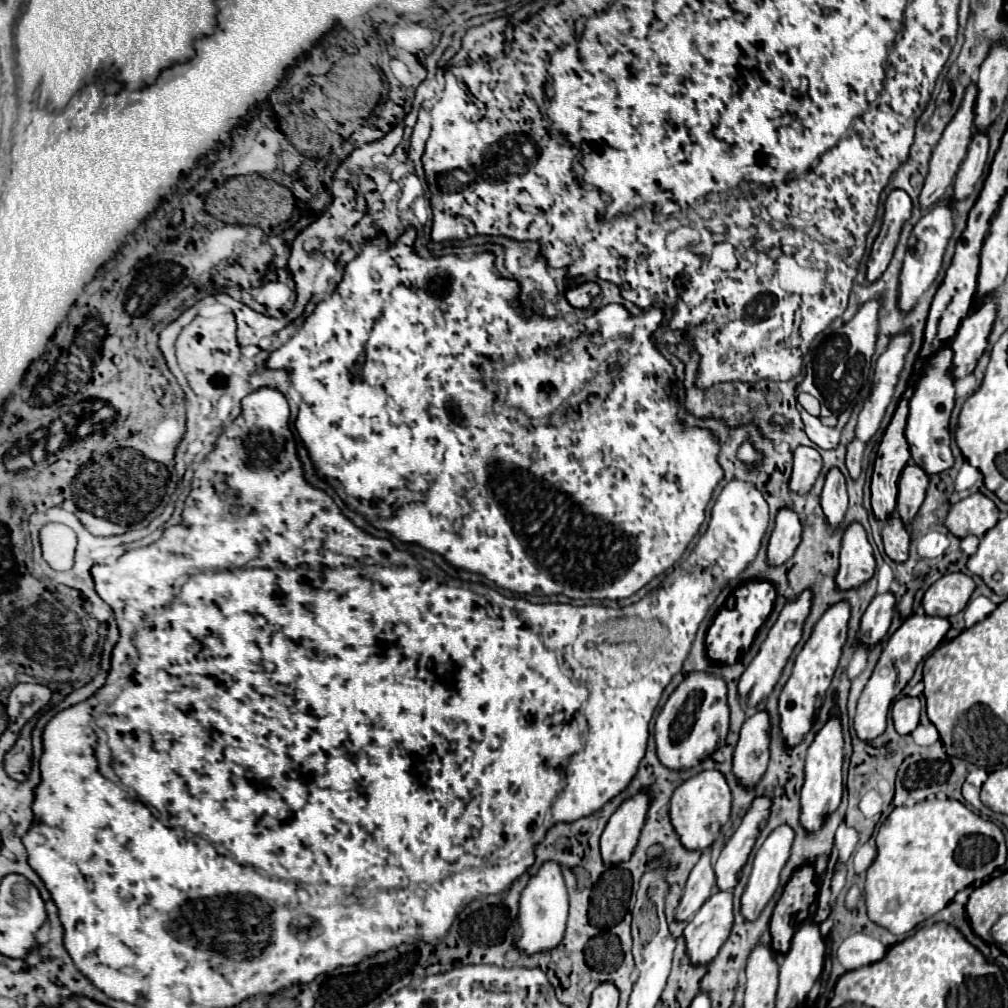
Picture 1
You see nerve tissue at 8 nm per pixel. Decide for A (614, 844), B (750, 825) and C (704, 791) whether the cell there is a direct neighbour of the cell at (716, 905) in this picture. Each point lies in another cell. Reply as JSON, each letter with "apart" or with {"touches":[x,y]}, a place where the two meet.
{"A":"apart","B":{"touches":[723,891]},"C":"apart"}

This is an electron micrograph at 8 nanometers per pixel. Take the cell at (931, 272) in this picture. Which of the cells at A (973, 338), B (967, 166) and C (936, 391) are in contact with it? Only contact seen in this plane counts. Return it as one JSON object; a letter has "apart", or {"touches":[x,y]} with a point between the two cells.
{"A":"apart","B":{"touches":[951,202]},"C":"apart"}

